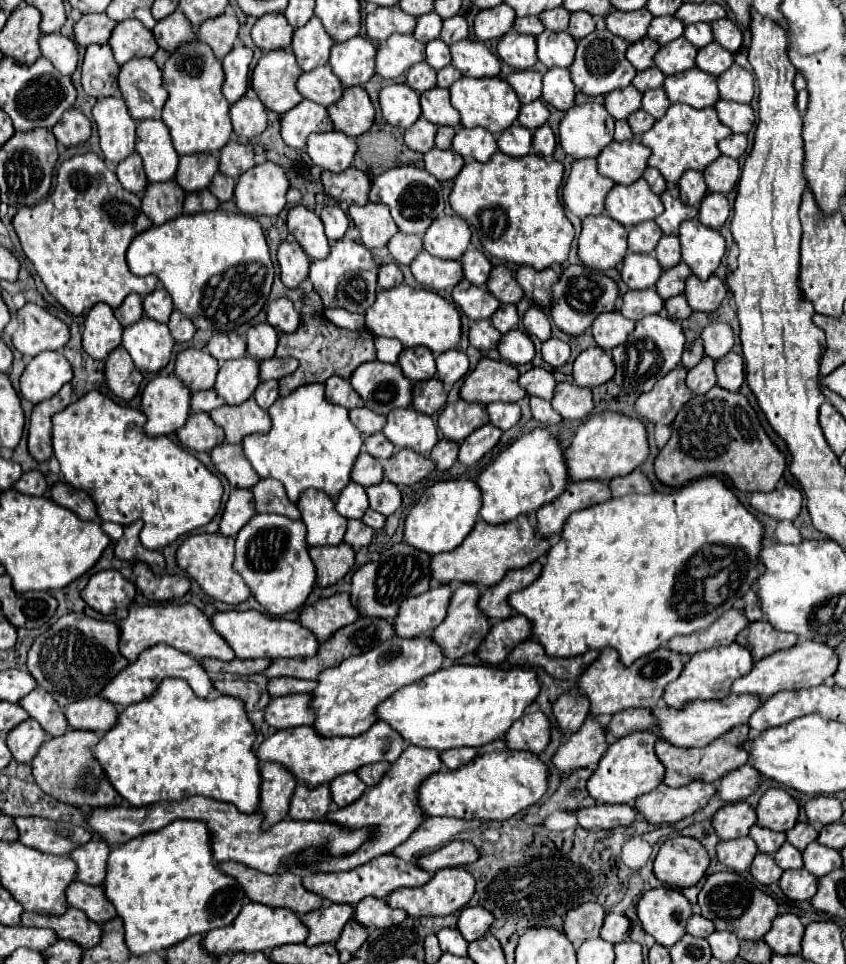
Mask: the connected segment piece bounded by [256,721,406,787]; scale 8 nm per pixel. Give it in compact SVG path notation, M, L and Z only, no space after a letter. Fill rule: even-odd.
M376 721L364 735L356 739L348 737L332 737L322 739L322 735L316 735L316 729L312 725L300 725L292 729L280 729L272 737L268 737L260 749L256 751L256 757L264 761L278 761L284 763L298 781L304 781L308 787L316 787L320 783L330 783L334 777L350 771L358 771L364 765L388 761L394 763L406 747L406 741L398 731L394 731L386 721Z

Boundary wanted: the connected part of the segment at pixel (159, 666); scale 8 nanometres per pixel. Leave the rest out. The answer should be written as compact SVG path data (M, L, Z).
M154 645L148 651L144 651L140 655L140 659L136 659L124 671L120 671L120 675L116 675L116 679L112 679L112 683L108 683L108 687L104 687L104 691L100 695L124 709L124 707L132 705L132 703L148 699L148 695L154 695L154 691L158 689L158 685L166 677L178 677L178 679L188 681L198 697L208 697L212 693L212 689L214 689L212 679L208 677L208 673L202 667L200 659L196 659L196 657L184 653L184 651L172 649L170 645Z

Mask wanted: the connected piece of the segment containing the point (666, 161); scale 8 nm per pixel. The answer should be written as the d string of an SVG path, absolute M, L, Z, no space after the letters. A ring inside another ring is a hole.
M670 105L666 115L654 121L652 129L646 131L640 141L652 151L648 165L656 167L668 183L678 183L680 175L688 169L704 171L720 155L718 141L730 133L732 131L718 121L714 107L694 109L690 105Z

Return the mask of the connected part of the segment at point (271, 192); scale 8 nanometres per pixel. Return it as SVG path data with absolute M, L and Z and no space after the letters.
M266 161L240 175L234 189L236 207L250 217L278 215L286 205L286 191L288 179L284 169Z

